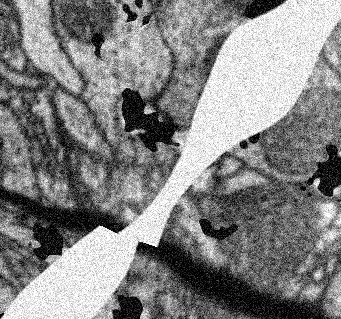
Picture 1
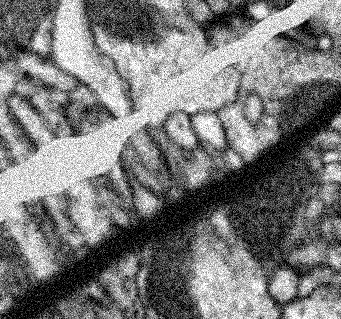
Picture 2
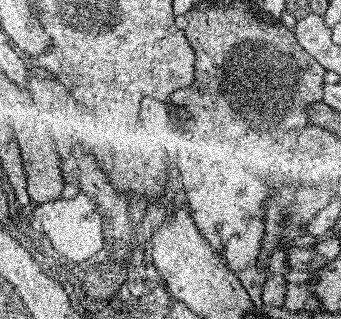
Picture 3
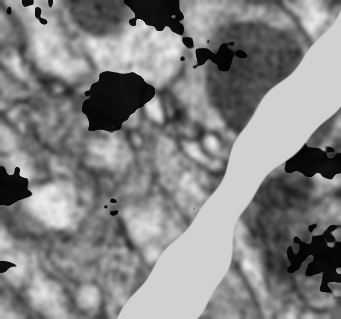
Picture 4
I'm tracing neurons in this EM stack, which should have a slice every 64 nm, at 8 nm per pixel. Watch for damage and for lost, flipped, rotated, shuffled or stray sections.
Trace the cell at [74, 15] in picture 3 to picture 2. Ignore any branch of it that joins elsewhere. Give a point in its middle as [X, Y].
[159, 51]

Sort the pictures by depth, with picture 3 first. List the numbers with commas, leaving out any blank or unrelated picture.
3, 4, 1, 2

